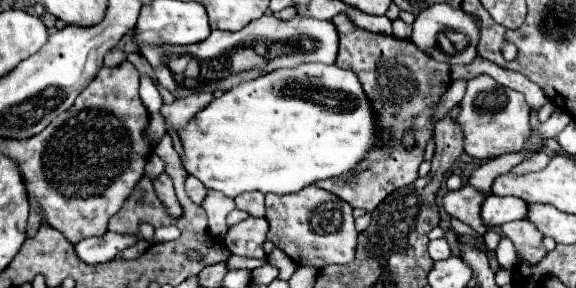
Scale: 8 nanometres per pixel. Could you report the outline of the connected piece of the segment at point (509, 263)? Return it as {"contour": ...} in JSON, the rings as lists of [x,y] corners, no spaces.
{"contour":[[[507,236],[501,238],[501,242],[499,242],[495,253],[501,268],[505,268],[505,270],[515,270],[515,264],[517,264],[517,250],[515,250],[513,242],[511,242]]]}

